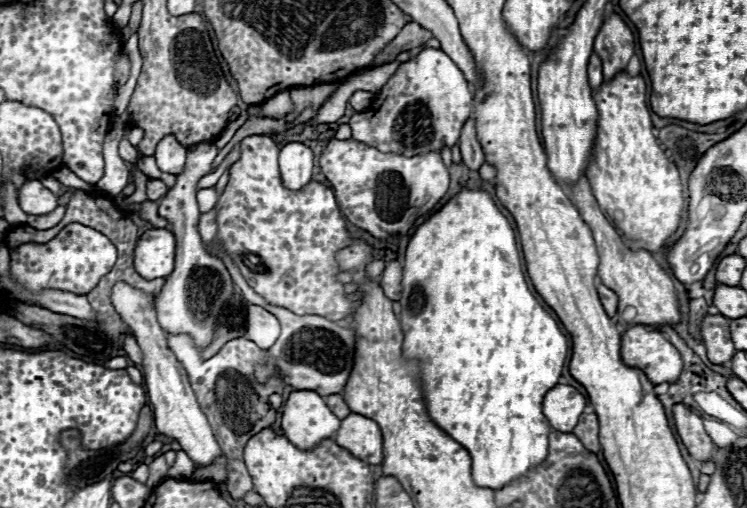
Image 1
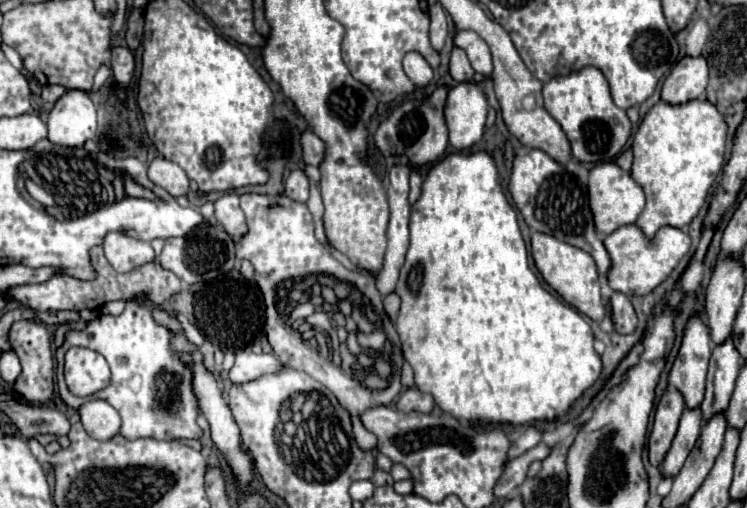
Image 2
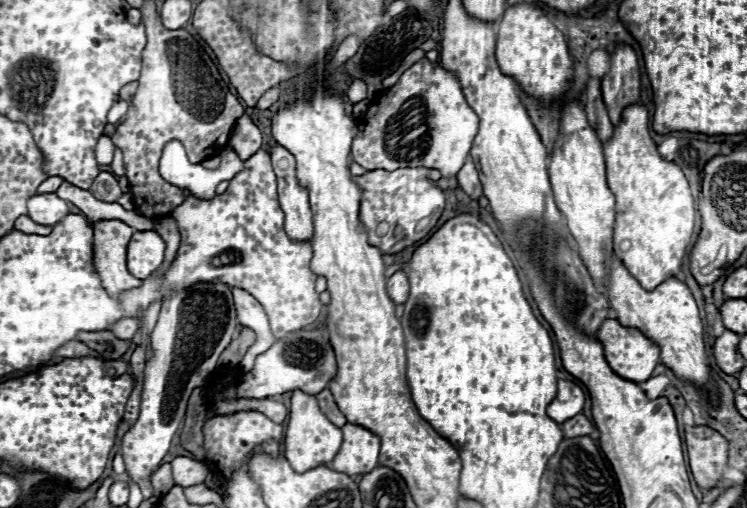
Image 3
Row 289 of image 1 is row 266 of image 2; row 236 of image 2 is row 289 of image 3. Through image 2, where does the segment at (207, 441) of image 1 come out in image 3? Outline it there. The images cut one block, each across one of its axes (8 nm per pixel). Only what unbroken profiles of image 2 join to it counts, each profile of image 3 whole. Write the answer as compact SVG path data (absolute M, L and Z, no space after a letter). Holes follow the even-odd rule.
M120 220L94 222L94 266L112 298L142 286L126 268L126 246L136 230Z

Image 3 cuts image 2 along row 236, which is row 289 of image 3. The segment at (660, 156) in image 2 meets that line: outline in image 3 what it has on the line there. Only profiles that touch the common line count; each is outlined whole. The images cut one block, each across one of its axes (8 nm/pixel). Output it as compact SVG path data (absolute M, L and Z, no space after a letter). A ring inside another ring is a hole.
M644 104L624 108L622 120L614 126L614 134L604 144L604 156L608 186L616 196L614 210L618 212L612 230L614 252L640 286L652 290L668 276L678 274L692 236L696 210L688 180L678 166L660 158L648 132L648 110Z

